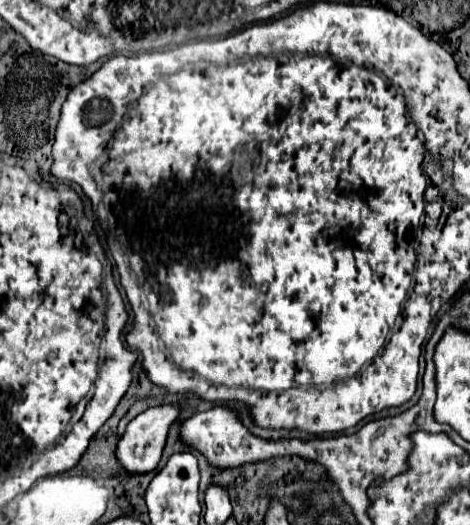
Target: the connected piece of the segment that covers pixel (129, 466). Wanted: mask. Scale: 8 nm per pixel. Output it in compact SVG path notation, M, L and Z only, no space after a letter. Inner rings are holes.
M162 404L162 406L156 406L156 408L148 408L146 412L138 414L126 428L122 440L118 442L118 448L116 448L116 456L120 460L120 464L128 470L128 472L134 472L134 474L144 474L144 472L152 472L158 462L160 462L160 456L162 456L162 450L164 450L164 444L166 444L166 436L170 432L170 426L178 420L182 412L182 406L180 404Z

